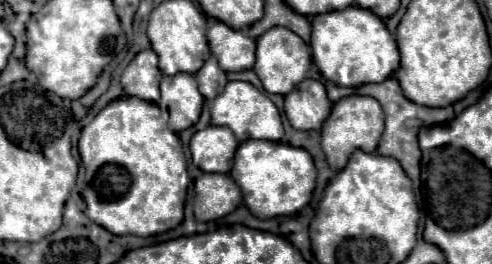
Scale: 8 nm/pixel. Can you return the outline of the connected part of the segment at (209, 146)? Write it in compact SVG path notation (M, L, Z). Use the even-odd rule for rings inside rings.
M207 126L193 134L189 148L193 164L203 172L229 172L239 142L229 128Z

